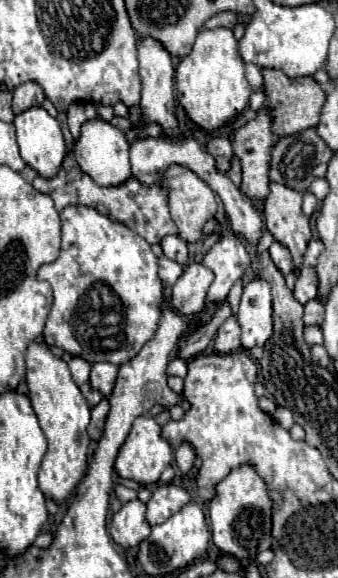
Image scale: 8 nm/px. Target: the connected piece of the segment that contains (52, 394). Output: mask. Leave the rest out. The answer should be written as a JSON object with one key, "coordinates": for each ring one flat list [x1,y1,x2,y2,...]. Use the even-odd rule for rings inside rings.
{"coordinates":[[46,344,28,346,26,384,28,398,40,420,40,428,48,438,48,452,38,470,38,488,46,498,52,498,60,504,74,492,74,488,86,472,86,458,90,446,86,426,90,422,90,408,84,396,80,394,78,386,72,382,68,364,62,358,56,358]]}

